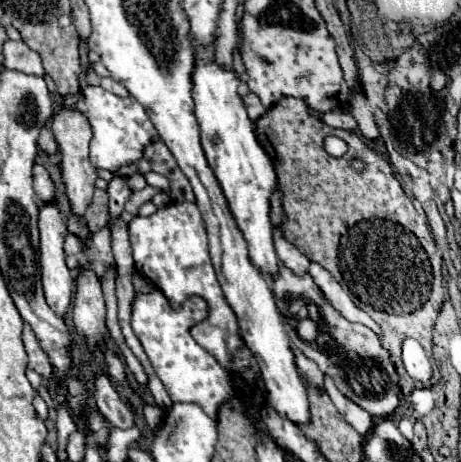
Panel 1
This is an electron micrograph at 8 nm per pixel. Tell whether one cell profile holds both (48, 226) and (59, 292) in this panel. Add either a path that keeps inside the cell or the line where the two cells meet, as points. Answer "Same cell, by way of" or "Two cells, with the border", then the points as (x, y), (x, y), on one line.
Same cell, by way of (56, 260)

